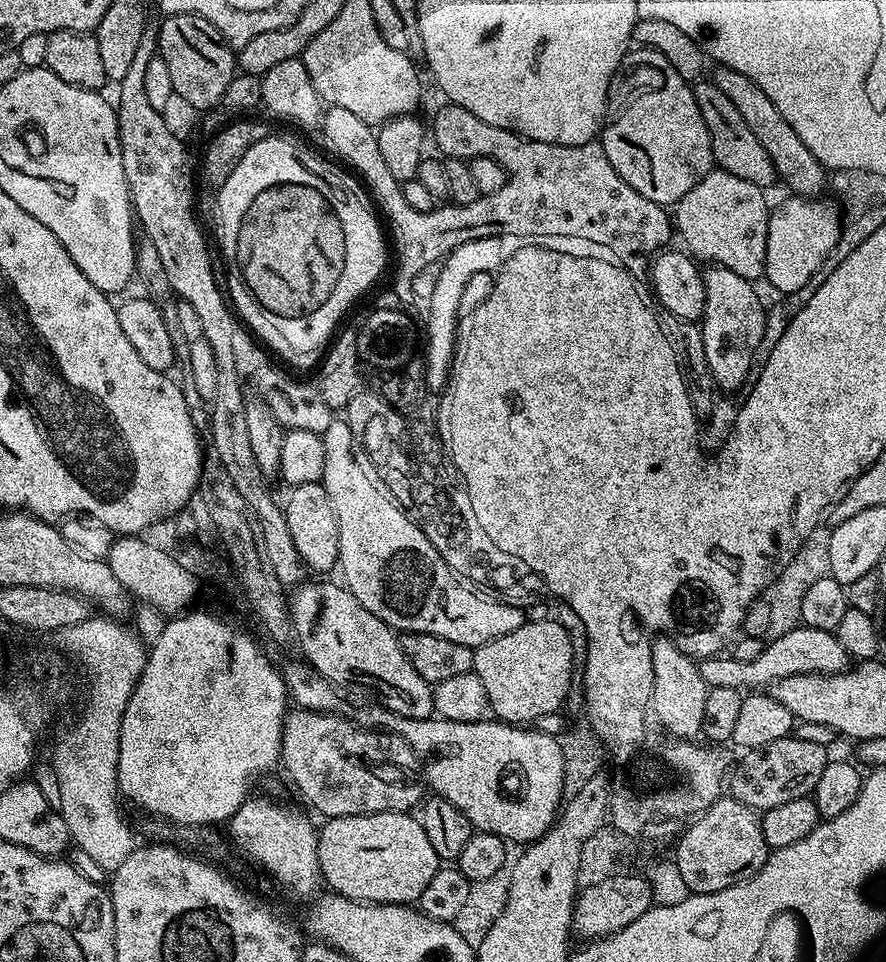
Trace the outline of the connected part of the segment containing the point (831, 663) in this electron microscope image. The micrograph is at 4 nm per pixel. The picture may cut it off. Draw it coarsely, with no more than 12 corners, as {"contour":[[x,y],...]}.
{"contour":[[803,626],[754,662],[699,661],[709,688],[756,690],[795,672],[849,667],[835,632]]}

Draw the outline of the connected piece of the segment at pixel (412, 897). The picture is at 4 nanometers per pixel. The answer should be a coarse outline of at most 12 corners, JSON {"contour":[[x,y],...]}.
{"contour":[[408,812],[333,816],[318,866],[333,893],[419,901],[442,867]]}

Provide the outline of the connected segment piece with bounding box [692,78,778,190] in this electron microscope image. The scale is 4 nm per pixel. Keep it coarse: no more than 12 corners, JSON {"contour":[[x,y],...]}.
{"contour":[[704,78],[692,93],[715,167],[768,190],[778,177],[730,98]]}

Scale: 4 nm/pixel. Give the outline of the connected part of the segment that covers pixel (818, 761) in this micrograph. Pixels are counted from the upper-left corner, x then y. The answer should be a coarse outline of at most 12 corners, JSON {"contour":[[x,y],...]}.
{"contour":[[791,735],[749,748],[727,791],[763,814],[812,796],[827,747]]}

